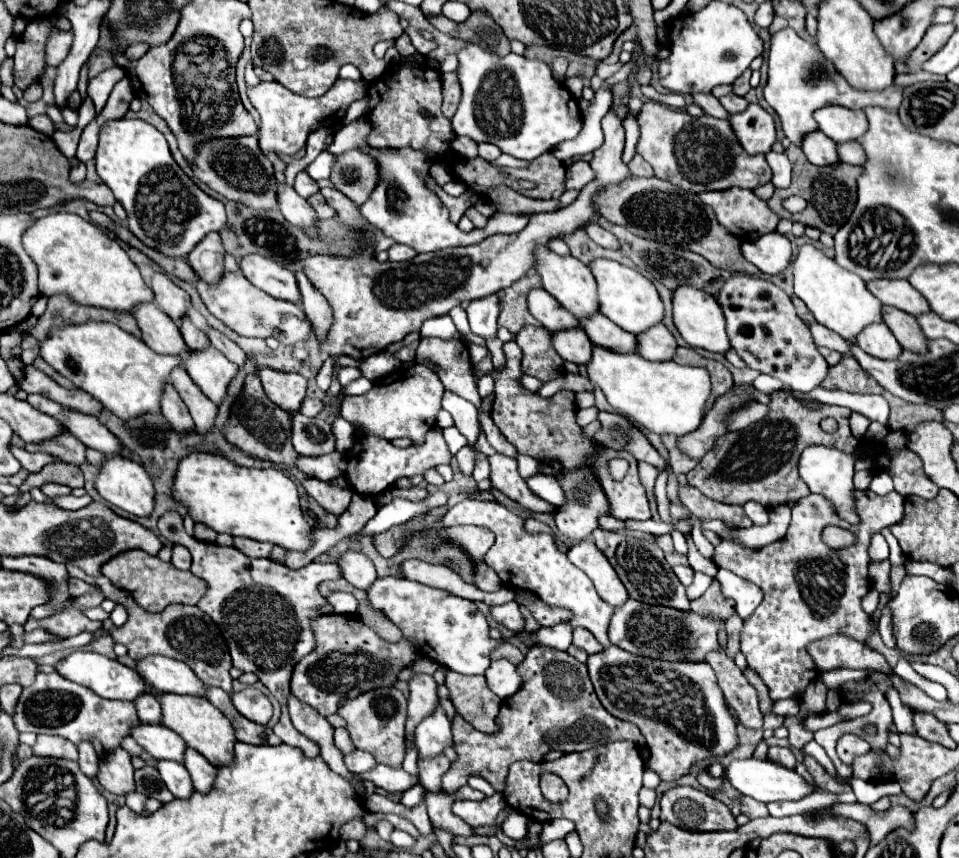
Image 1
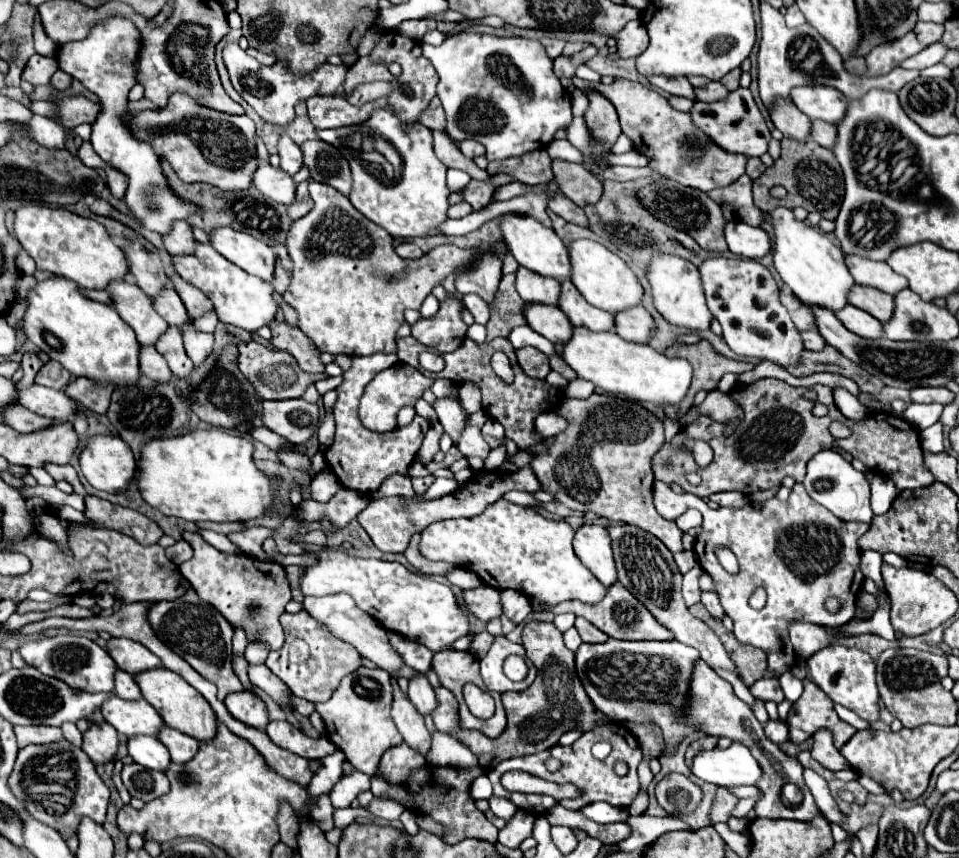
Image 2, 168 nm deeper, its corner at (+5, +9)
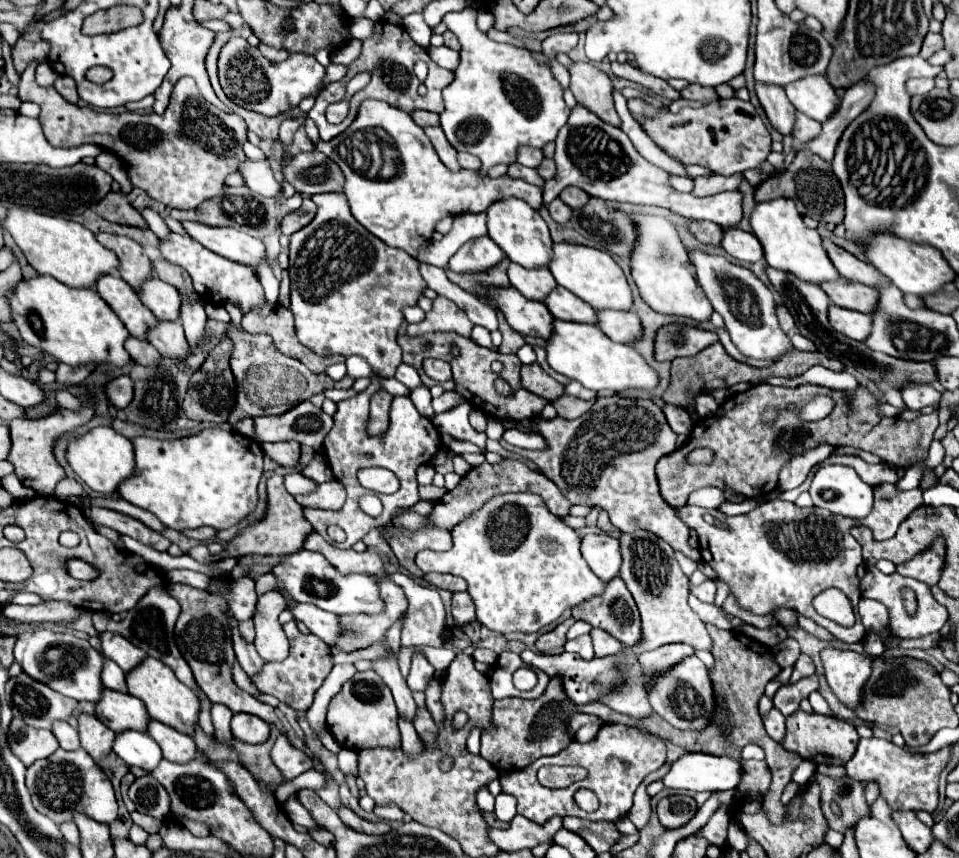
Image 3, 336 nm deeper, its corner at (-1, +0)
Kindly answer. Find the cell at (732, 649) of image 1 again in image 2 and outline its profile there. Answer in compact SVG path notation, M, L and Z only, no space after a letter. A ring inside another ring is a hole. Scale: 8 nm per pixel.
M701 591L701 603L705 605L705 609L707 609L713 617L717 617L717 619L723 617L723 607L721 607L719 597L715 595L715 591Z

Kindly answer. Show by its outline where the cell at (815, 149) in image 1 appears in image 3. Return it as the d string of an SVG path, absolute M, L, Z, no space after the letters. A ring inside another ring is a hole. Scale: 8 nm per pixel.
M757 82L755 88L757 88L759 102L765 108L765 114L769 118L771 126L777 132L781 132L783 136L791 134L797 110L793 108L793 104L789 104L785 90L781 86L771 86L771 84L761 84L761 82Z

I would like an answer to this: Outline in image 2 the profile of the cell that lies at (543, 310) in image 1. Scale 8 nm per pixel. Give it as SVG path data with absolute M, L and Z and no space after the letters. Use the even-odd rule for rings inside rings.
M527 267L517 269L517 293L521 295L523 301L527 303L545 303L545 305L555 305L561 285L553 277L543 277L535 275L535 271Z

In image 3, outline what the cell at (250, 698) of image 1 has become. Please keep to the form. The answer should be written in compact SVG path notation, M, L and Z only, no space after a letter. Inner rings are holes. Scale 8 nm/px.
M239 712L231 720L231 732L237 740L241 740L245 744L259 744L269 738L269 724L265 724L265 720L257 718L257 716Z

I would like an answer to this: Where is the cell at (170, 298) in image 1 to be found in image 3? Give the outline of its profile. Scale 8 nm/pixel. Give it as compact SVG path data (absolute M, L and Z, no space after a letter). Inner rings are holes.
M97 234L97 240L109 248L115 250L119 256L119 276L135 290L141 290L143 282L153 278L153 262L143 254L143 248L125 236L113 236L113 234Z

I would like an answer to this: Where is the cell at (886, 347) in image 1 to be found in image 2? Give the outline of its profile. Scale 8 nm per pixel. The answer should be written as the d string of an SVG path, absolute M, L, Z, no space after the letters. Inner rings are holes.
M845 305L835 315L855 335L861 335L867 339L879 339L881 337L881 323L873 315L869 315L867 311L861 311L853 305Z

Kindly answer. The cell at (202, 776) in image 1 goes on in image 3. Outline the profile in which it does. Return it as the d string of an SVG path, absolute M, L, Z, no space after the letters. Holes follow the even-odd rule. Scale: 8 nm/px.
M151 720L151 722L149 722L149 736L161 746L163 756L165 756L169 762L187 764L187 762L195 760L197 746L195 746L193 738L177 732L175 728L165 726L165 724L157 722L157 720Z

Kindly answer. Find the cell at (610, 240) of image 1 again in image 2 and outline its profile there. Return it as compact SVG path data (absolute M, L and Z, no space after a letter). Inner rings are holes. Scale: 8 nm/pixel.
M559 191L553 195L553 199L549 201L549 209L553 213L557 213L559 217L563 217L565 221L571 221L575 225L587 225L587 217L583 213L581 207L577 207L575 203L571 203L571 199L567 199L565 195L561 195Z

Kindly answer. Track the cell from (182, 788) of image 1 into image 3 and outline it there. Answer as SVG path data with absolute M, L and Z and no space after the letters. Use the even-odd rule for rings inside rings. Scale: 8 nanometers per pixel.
M135 730L117 734L113 752L129 766L143 768L145 772L153 772L153 768L157 768L157 764L163 760L159 744L153 742L149 734L141 734Z

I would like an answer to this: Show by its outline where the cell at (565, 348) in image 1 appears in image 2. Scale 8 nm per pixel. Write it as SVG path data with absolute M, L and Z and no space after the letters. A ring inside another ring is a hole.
M525 303L523 317L533 331L537 331L555 345L563 345L571 337L573 325L559 311L559 307L543 305L543 303Z

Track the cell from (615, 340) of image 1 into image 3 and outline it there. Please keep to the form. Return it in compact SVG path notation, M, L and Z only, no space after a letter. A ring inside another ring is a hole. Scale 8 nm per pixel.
M557 286L547 298L545 304L549 312L557 320L567 320L567 322L585 322L585 324L597 324L597 312L579 296L573 292L565 290L563 286Z

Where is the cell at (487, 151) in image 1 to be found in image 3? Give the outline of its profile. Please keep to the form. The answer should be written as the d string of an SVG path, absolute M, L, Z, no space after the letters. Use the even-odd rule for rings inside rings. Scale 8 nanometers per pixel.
M459 152L459 164L461 164L461 168L479 170L481 160L477 160L477 156L473 156L473 154L469 154L469 152Z

